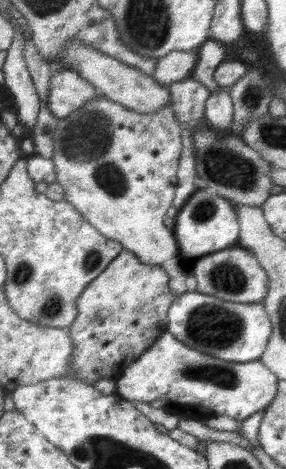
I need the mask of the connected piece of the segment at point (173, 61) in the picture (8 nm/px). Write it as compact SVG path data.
M197 50L171 52L157 60L151 75L157 84L169 87L173 82L188 78L198 58Z

